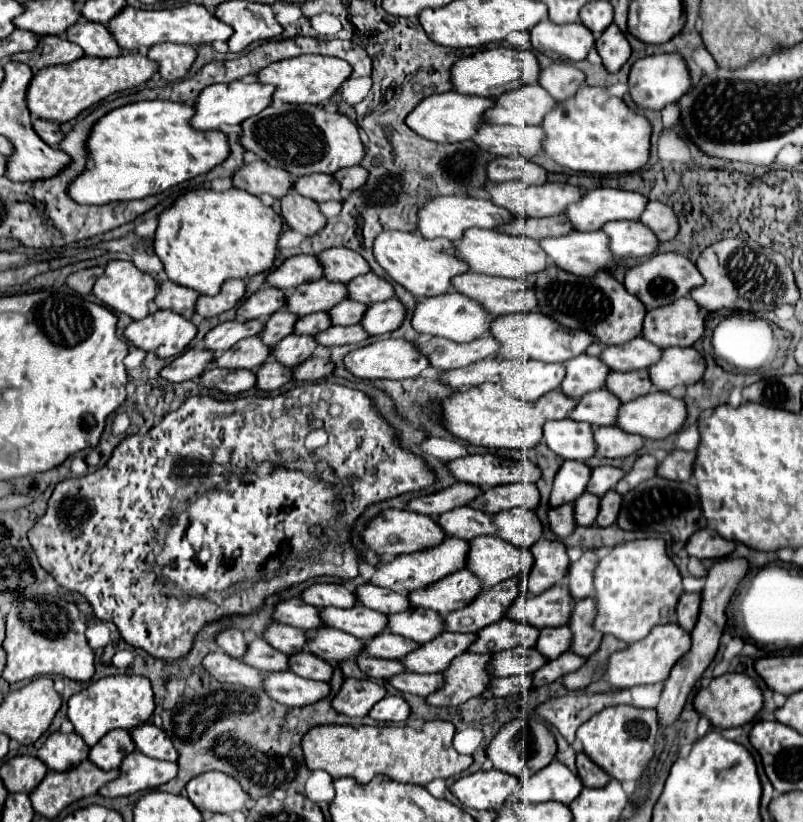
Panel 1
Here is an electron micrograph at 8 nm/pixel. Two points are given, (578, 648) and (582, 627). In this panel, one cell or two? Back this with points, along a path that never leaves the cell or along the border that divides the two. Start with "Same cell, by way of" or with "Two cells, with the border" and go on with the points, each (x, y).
Same cell, by way of (580, 638)

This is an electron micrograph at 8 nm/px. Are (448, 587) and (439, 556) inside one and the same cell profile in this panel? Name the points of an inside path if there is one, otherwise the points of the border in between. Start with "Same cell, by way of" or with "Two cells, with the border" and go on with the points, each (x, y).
Two cells, with the border (408, 595), (411, 592), (426, 590), (428, 587), (431, 587), (431, 584), (435, 584), (435, 582), (442, 580), (445, 576), (460, 572), (467, 567)

